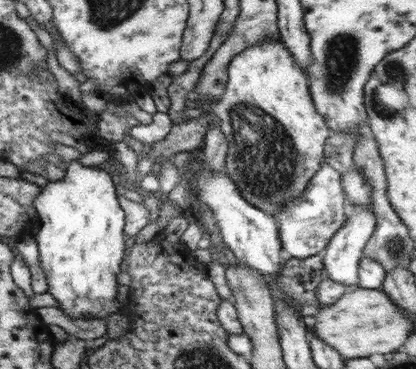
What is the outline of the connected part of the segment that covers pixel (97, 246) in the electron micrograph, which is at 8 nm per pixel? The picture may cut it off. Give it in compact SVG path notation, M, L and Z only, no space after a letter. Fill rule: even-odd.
M78 160L72 161L70 165L65 165L65 174L59 181L49 181L45 187L41 188L40 194L34 199L34 206L37 211L37 215L40 219L40 229L36 235L37 246L40 254L40 267L44 270L49 283L49 291L54 299L58 302L60 310L62 310L67 316L72 319L84 319L84 315L91 315L89 319L102 319L105 323L106 317L113 313L120 313L122 309L122 303L119 303L116 299L118 291L118 280L116 275L121 272L126 260L126 251L129 248L129 242L126 241L125 233L123 232L126 219L125 211L118 202L117 195L115 193L115 185L117 181L111 175L109 171L104 169L98 169L97 166L86 167Z

